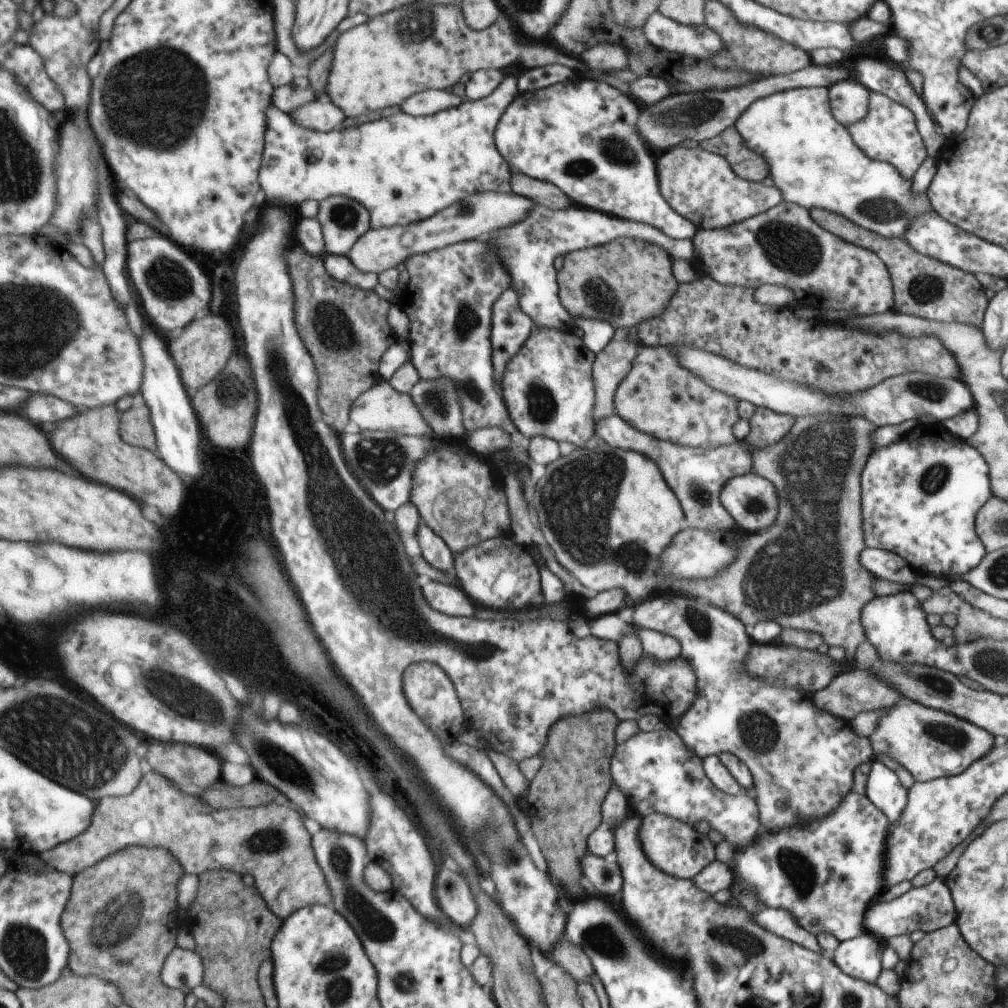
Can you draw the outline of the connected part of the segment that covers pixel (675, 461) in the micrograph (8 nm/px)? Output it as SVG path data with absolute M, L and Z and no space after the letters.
M613 412L607 418L601 418L594 432L611 447L623 450L633 450L650 457L658 464L666 484L676 494L683 509L684 526L699 528L703 532L733 533L737 529L733 517L723 508L719 495L722 488L735 476L743 476L754 467L754 453L749 452L743 444L727 444L719 447L685 447L658 440L657 437L639 432L631 428L617 413Z

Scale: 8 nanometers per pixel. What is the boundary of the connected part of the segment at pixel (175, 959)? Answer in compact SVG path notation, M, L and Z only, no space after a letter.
M175 948L164 965L162 980L166 986L188 994L192 988L203 984L203 974L205 974L205 964L197 952Z

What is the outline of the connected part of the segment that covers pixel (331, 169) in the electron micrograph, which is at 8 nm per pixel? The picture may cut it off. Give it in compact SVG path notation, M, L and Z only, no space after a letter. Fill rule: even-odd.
M507 76L493 90L489 96L481 98L481 100L467 101L457 108L447 108L436 112L433 116L407 116L407 114L395 114L395 116L387 116L387 118L379 118L373 122L366 122L360 125L354 125L346 129L339 128L326 133L320 133L313 129L303 128L302 125L294 119L289 113L282 112L275 106L270 104L267 107L267 134L266 134L266 150L262 160L262 170L260 171L260 185L266 194L267 204L283 204L283 206L299 206L306 200L316 200L318 203L325 200L331 195L345 195L367 209L370 213L370 228L376 229L379 227L405 227L411 226L415 222L430 218L433 214L438 214L442 208L449 207L451 203L462 200L468 197L467 194L475 192L475 190L501 190L501 192L509 192L509 166L507 162L499 156L499 152L493 146L493 128L499 120L499 116L503 114L506 106L511 102L516 94L516 79Z

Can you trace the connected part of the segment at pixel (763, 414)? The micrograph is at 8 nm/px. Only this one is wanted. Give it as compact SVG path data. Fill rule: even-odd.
M756 407L748 421L752 428L750 432L747 432L744 441L752 446L769 446L777 440L782 440L783 436L790 432L790 429L794 427L794 420L793 417Z

